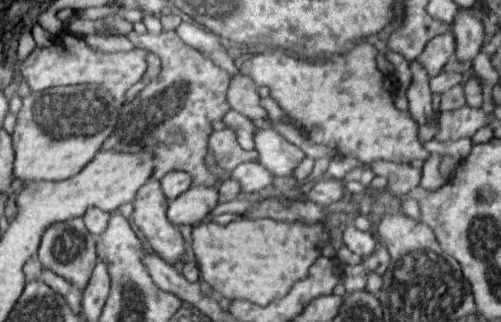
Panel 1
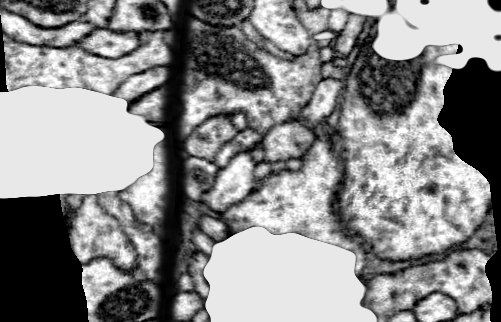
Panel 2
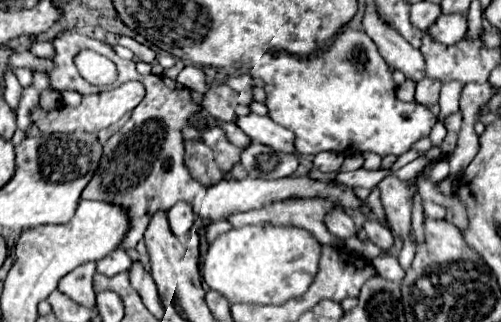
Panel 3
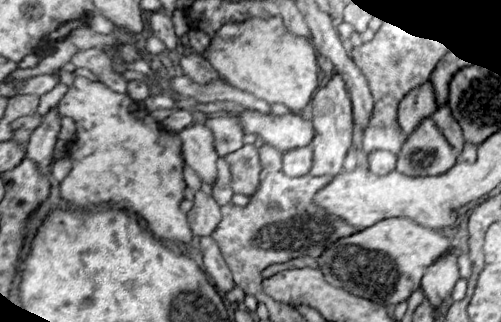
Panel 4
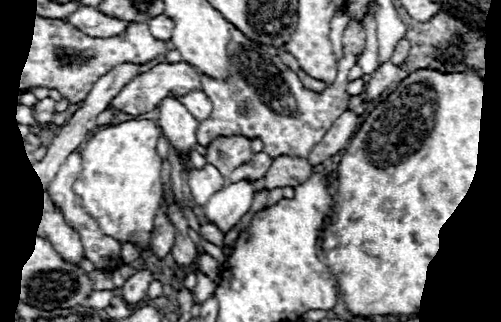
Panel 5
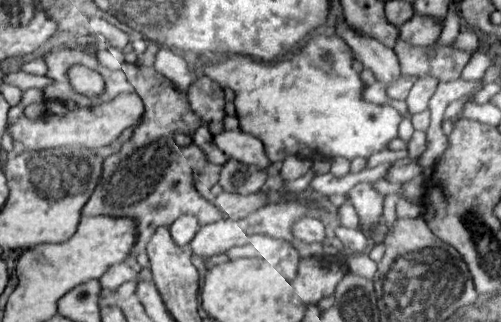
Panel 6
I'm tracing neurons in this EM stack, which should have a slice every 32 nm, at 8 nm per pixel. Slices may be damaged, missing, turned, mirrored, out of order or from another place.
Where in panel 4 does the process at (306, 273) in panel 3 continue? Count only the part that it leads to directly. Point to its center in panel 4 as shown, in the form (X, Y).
(264, 58)

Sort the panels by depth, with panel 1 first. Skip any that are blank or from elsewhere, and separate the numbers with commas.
1, 5, 4, 2, 6, 3

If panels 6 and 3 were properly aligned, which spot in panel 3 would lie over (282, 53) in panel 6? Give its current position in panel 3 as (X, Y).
(318, 50)

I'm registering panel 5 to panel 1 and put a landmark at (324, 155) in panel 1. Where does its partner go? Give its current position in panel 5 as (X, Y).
(222, 253)

